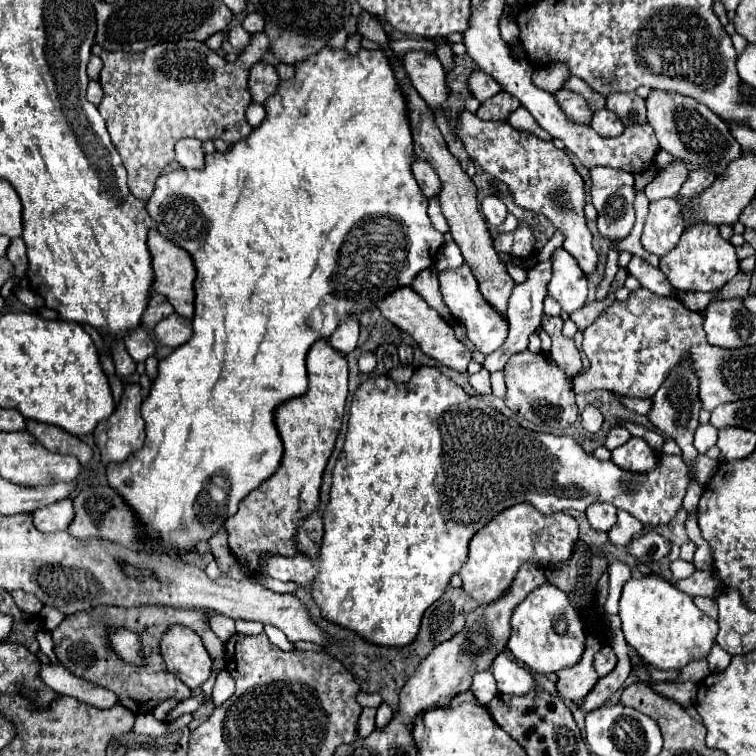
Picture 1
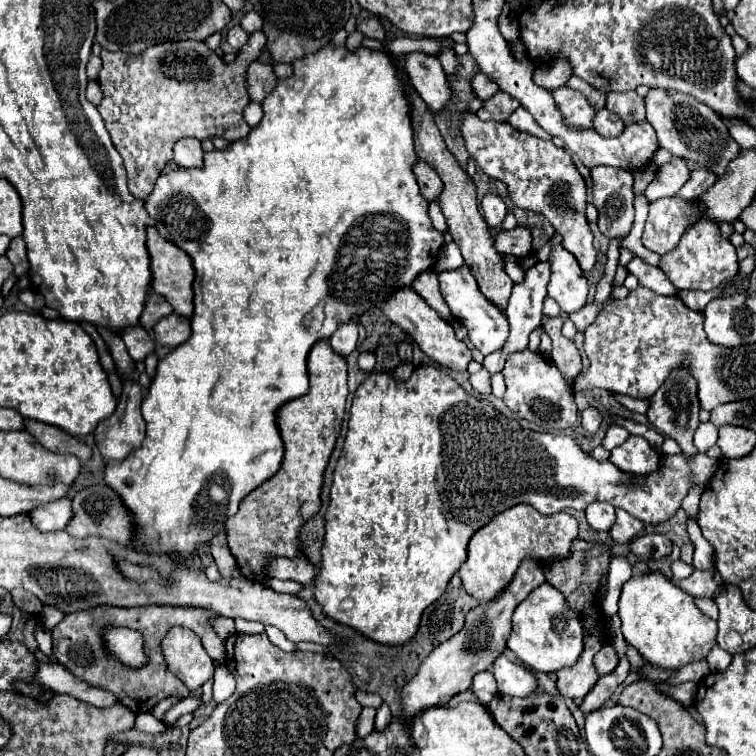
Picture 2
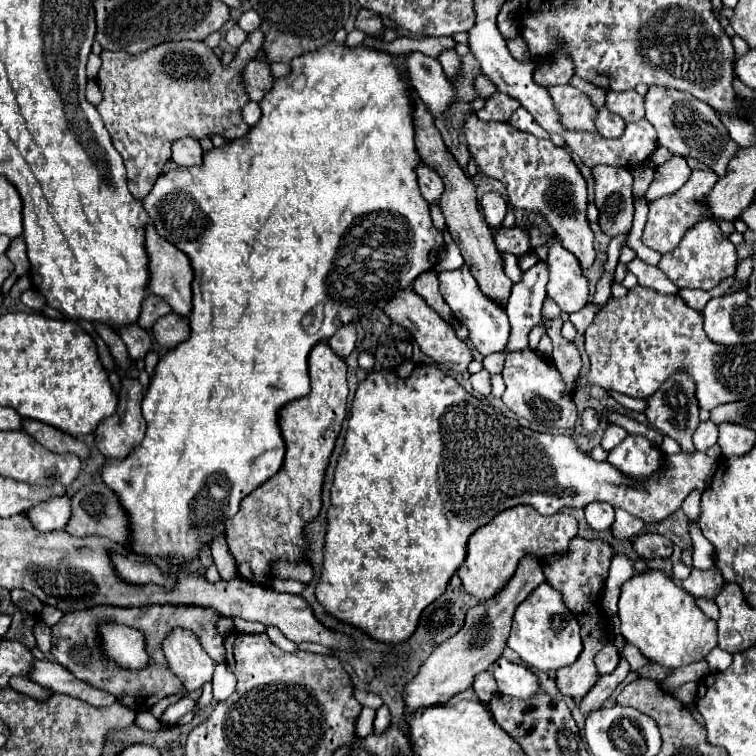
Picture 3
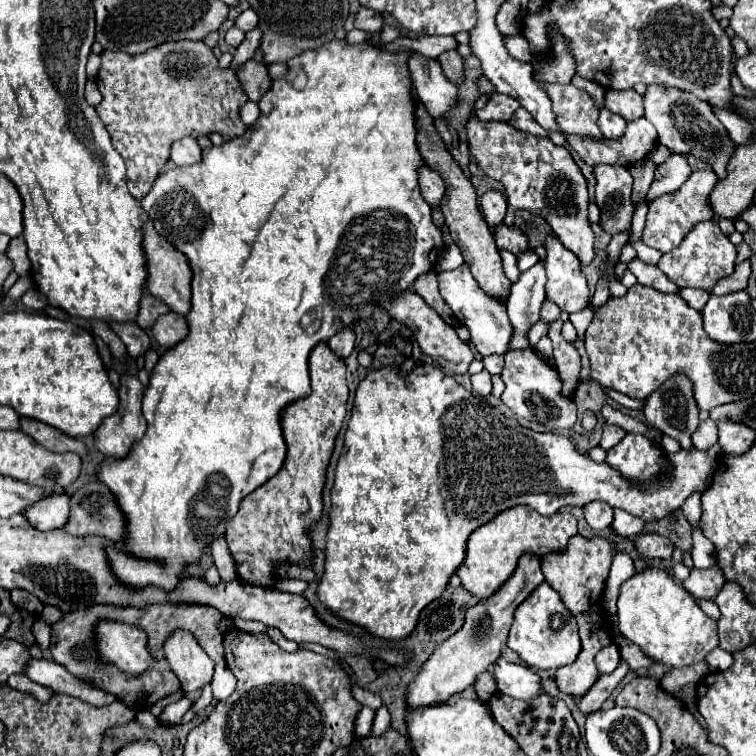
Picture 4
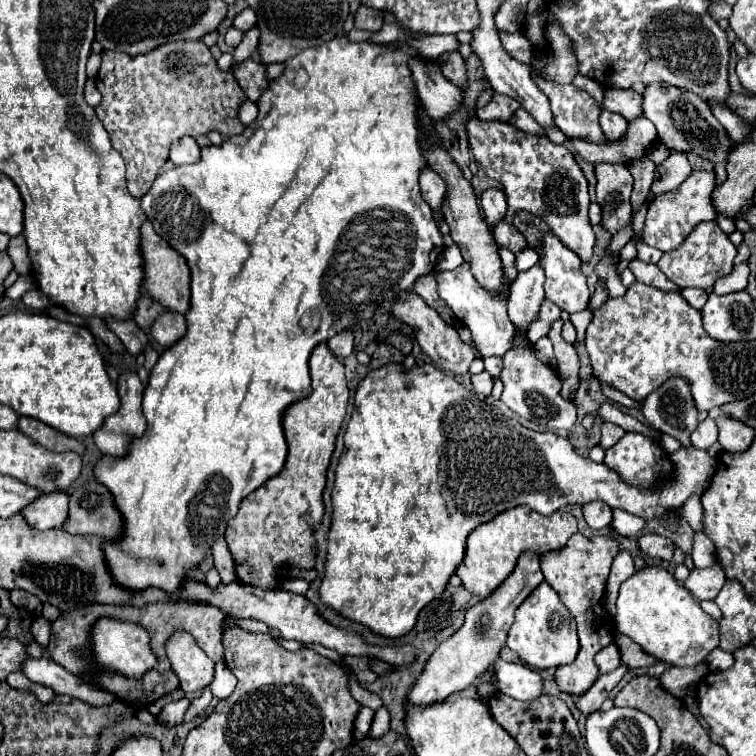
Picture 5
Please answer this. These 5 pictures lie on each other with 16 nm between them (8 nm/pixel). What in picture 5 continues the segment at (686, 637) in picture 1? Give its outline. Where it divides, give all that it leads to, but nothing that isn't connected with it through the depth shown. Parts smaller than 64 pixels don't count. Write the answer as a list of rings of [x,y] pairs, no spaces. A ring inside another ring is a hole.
[[[646,566],[638,572],[634,572],[622,586],[620,586],[620,594],[618,594],[618,602],[616,602],[616,628],[622,634],[628,634],[634,642],[638,642],[642,646],[642,650],[650,656],[660,658],[662,662],[666,662],[668,666],[696,666],[700,664],[710,650],[714,650],[718,646],[720,640],[720,630],[718,630],[718,622],[708,616],[702,608],[700,602],[662,566]]]

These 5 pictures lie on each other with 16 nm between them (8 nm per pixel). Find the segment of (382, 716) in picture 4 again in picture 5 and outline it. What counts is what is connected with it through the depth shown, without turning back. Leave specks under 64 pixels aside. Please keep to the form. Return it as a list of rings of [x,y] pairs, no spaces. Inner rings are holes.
[[[382,706],[380,710],[376,710],[368,734],[370,734],[372,738],[380,738],[380,736],[386,734],[388,730],[390,730],[390,716],[388,716],[388,710]]]

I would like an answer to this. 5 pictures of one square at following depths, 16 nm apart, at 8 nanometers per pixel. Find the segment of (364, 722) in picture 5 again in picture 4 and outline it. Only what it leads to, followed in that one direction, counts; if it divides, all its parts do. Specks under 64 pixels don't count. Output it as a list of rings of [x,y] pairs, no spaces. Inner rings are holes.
[[[362,708],[358,718],[356,718],[356,732],[360,736],[368,736],[372,730],[372,720],[374,720],[374,710],[372,708]]]

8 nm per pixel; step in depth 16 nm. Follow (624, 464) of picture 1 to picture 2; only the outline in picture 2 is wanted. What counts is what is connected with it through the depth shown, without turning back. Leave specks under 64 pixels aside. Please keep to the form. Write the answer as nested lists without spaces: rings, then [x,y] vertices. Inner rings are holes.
[[[628,436],[626,442],[610,452],[608,462],[632,476],[648,476],[660,468],[662,454],[642,436]]]

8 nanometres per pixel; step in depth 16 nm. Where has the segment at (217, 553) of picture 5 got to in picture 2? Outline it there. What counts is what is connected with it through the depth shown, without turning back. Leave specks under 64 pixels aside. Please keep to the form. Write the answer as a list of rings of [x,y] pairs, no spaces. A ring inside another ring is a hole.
[[[224,532],[218,534],[218,536],[214,536],[214,540],[210,542],[210,550],[212,550],[214,562],[216,562],[218,570],[220,570],[220,574],[222,574],[224,578],[230,578],[230,576],[232,576],[232,570],[234,570],[234,566],[236,566],[236,560],[234,560],[234,556],[232,556],[230,550],[228,550],[226,534],[224,534]]]

